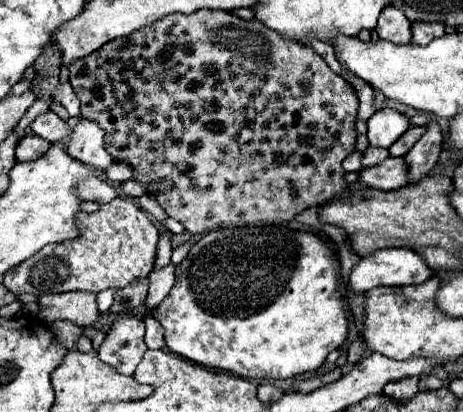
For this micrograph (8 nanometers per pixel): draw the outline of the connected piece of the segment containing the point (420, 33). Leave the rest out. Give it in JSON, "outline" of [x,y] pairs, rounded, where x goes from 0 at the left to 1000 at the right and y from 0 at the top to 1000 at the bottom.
{"outline":[[[894,53],[890,58],[890,107],[920,112],[937,92],[950,92],[959,83],[959,58],[950,53]]]}

